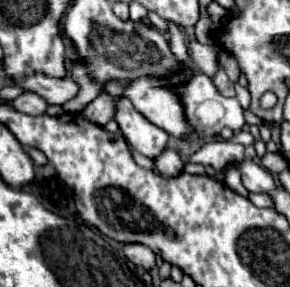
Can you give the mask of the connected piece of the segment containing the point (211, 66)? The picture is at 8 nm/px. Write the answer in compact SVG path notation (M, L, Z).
M197 40L189 42L187 46L189 46L191 60L193 60L193 64L197 66L197 70L203 72L203 74L207 74L209 78L213 78L215 72L217 72L217 68L219 68L219 66L217 66L217 54L215 54L213 46L199 44Z

